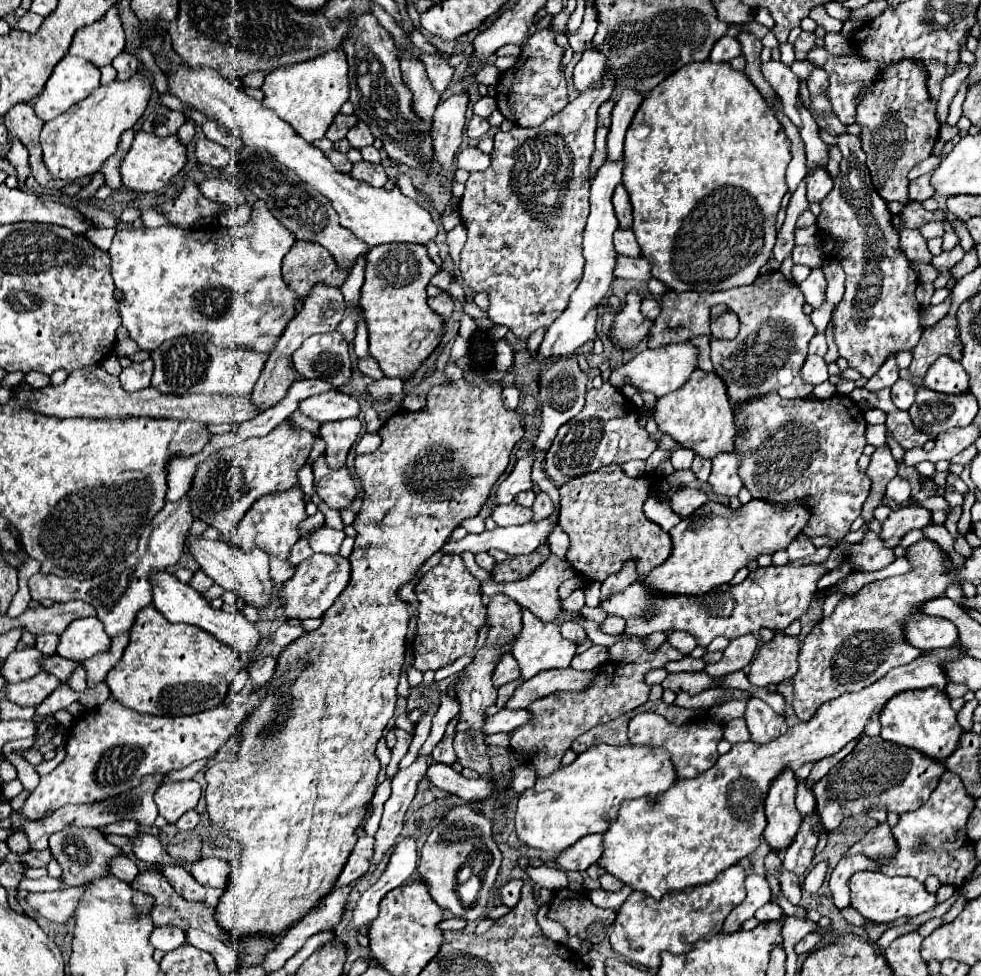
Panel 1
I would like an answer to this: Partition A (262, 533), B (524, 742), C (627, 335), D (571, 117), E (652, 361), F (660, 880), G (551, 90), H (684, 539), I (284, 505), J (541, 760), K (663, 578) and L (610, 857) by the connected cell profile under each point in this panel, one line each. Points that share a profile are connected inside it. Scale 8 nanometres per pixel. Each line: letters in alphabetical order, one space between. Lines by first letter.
A I
B J
C
D
E
F L
G
H K

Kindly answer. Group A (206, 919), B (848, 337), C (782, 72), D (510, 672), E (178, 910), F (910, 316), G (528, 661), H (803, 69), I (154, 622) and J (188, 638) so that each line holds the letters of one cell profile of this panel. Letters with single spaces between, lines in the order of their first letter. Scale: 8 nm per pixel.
A E
B F
C
D
G
H
I J

